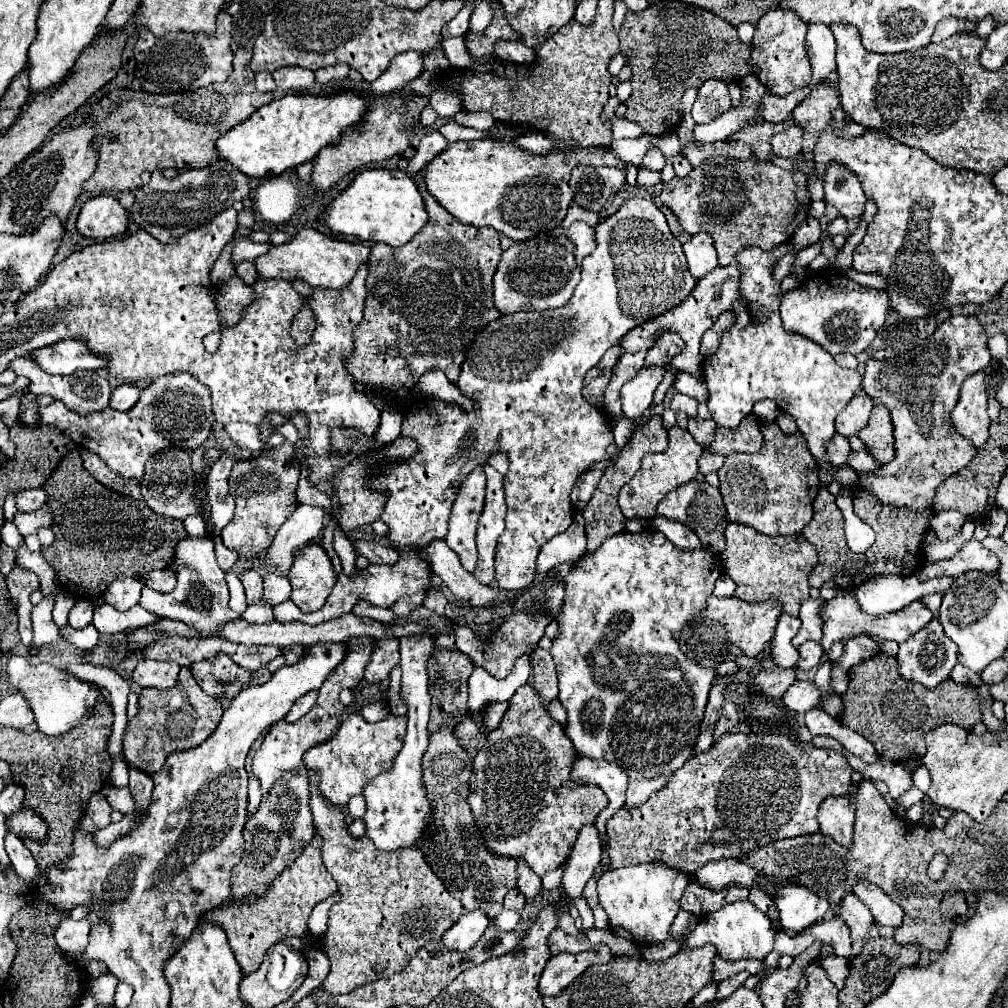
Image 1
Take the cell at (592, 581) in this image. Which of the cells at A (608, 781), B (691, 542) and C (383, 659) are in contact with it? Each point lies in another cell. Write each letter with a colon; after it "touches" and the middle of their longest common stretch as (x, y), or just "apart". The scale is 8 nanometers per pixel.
A: touches (607, 760)
B: touches (671, 541)
C: apart

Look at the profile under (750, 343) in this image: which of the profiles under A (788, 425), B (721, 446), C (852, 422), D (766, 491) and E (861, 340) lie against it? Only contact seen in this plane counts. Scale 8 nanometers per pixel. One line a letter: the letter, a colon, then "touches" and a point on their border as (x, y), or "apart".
A: touches (792, 417)
B: touches (737, 425)
C: touches (840, 412)
D: touches (807, 445)
E: touches (800, 334)

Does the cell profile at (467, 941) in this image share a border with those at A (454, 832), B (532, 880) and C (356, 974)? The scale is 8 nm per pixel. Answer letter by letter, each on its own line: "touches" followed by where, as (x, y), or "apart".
A: touches (480, 911)
B: apart
C: touches (451, 925)

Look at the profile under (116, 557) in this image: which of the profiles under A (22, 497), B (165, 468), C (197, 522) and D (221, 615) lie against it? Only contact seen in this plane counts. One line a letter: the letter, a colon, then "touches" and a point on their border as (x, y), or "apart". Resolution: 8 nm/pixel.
A: touches (46, 494)
B: touches (157, 513)
C: touches (184, 528)
D: touches (175, 548)

